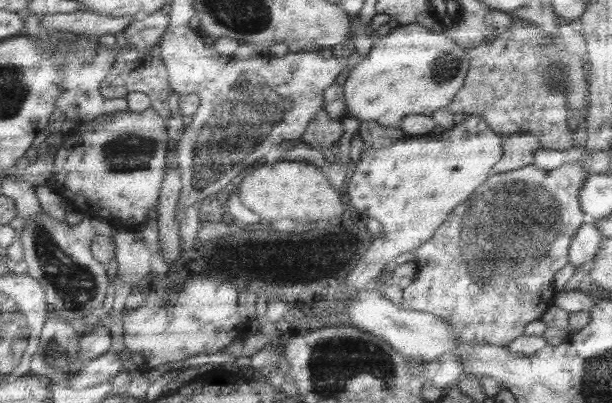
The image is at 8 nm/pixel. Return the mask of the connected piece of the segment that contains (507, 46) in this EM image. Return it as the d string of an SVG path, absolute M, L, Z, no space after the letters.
M512 18L510 31L497 35L496 39L490 43L465 50L469 69L464 84L458 89L458 92L455 92L455 97L450 101L447 109L452 115L480 116L486 125L500 136L530 134L536 136L541 142L541 148L562 151L570 149L573 146L575 132L570 130L568 125L570 110L566 108L567 82L564 80L567 75L563 74L565 70L560 61L546 58L548 48L546 52L542 50L542 46L558 48L561 44L559 38L552 39L551 35L546 35L544 31L540 31L534 25Z

